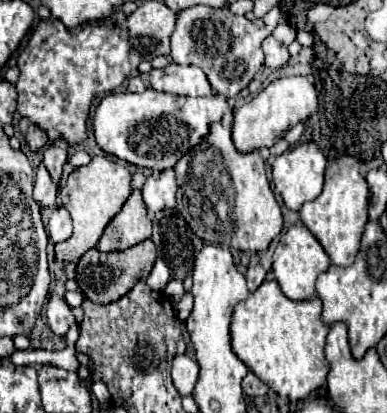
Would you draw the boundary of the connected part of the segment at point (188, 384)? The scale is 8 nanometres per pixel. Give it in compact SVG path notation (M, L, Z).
M178 354L172 360L172 380L182 396L192 394L192 388L198 378L198 362L186 354Z

